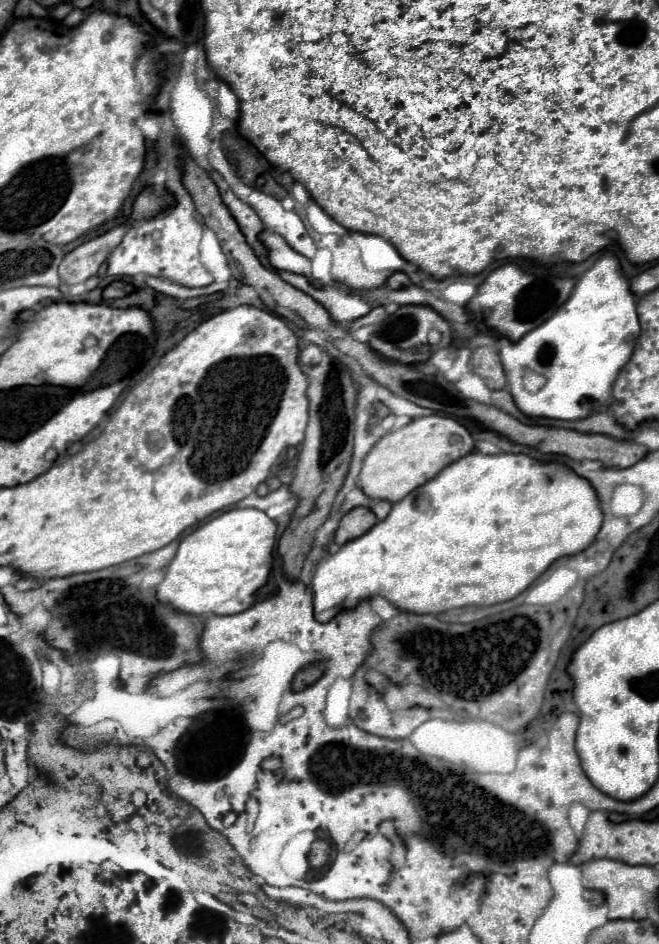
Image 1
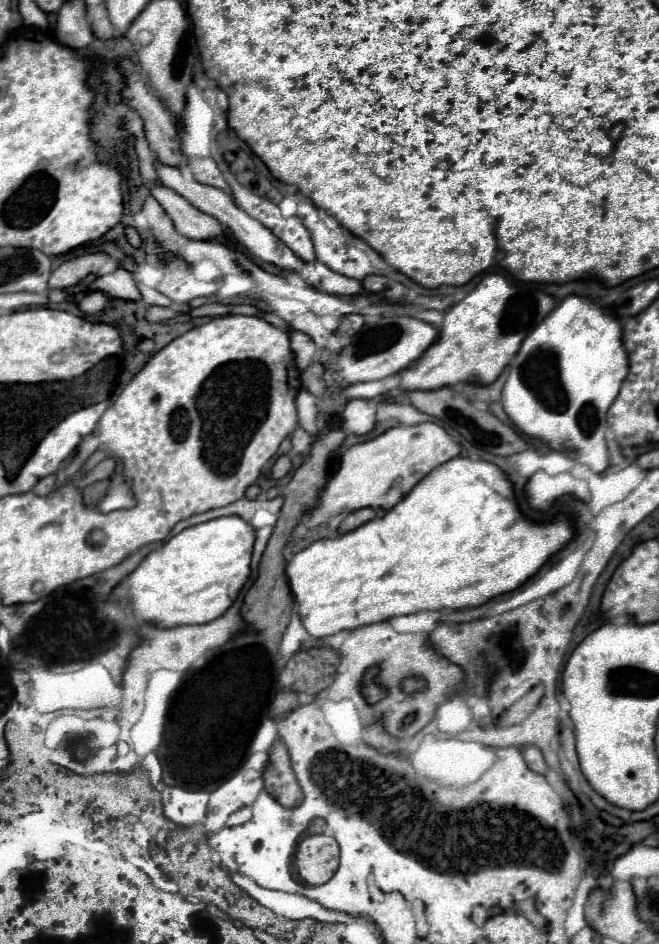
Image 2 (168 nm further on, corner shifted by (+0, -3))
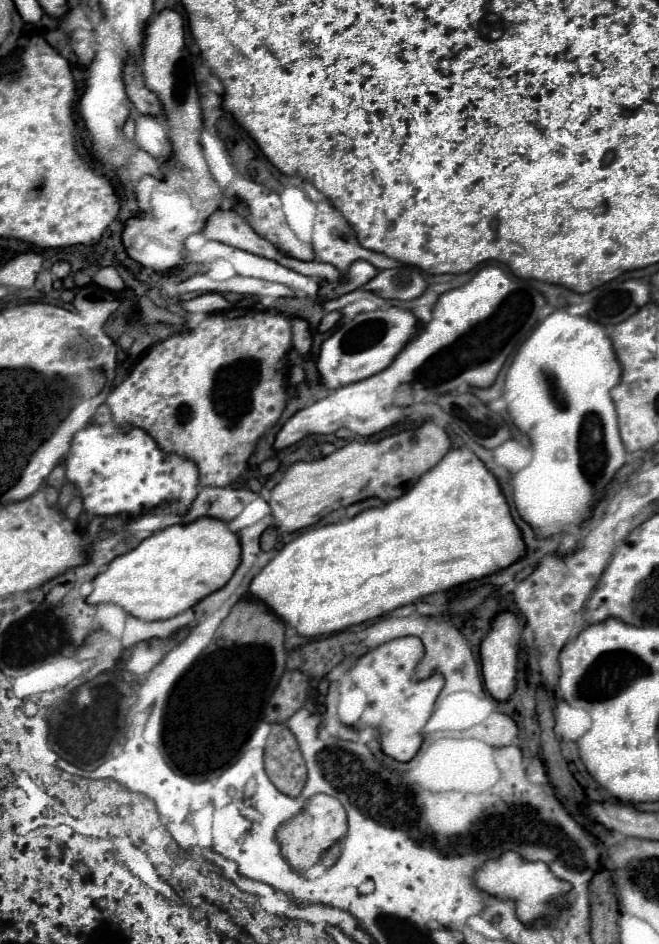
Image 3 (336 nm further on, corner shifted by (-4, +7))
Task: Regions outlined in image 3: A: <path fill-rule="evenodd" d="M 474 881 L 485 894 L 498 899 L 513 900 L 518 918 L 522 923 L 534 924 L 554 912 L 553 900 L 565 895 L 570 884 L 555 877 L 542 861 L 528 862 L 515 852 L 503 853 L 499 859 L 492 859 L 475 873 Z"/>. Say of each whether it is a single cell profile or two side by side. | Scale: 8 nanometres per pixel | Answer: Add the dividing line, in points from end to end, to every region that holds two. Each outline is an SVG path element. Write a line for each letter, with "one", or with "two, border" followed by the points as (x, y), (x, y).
A: one

